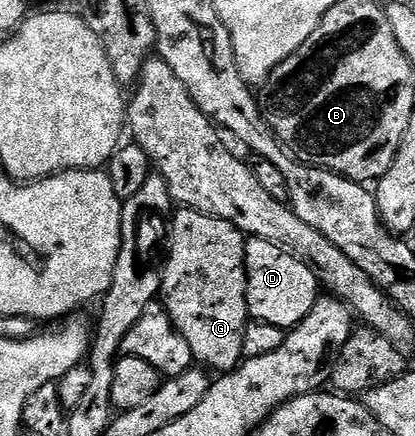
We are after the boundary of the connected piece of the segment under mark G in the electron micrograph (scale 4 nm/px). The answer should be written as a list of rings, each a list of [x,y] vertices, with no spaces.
[[[178,208],[173,211],[173,218],[170,255],[166,266],[161,267],[161,305],[180,336],[188,340],[195,363],[218,370],[214,372],[235,370],[244,358],[244,328],[248,321],[246,238],[228,220],[204,212]]]

